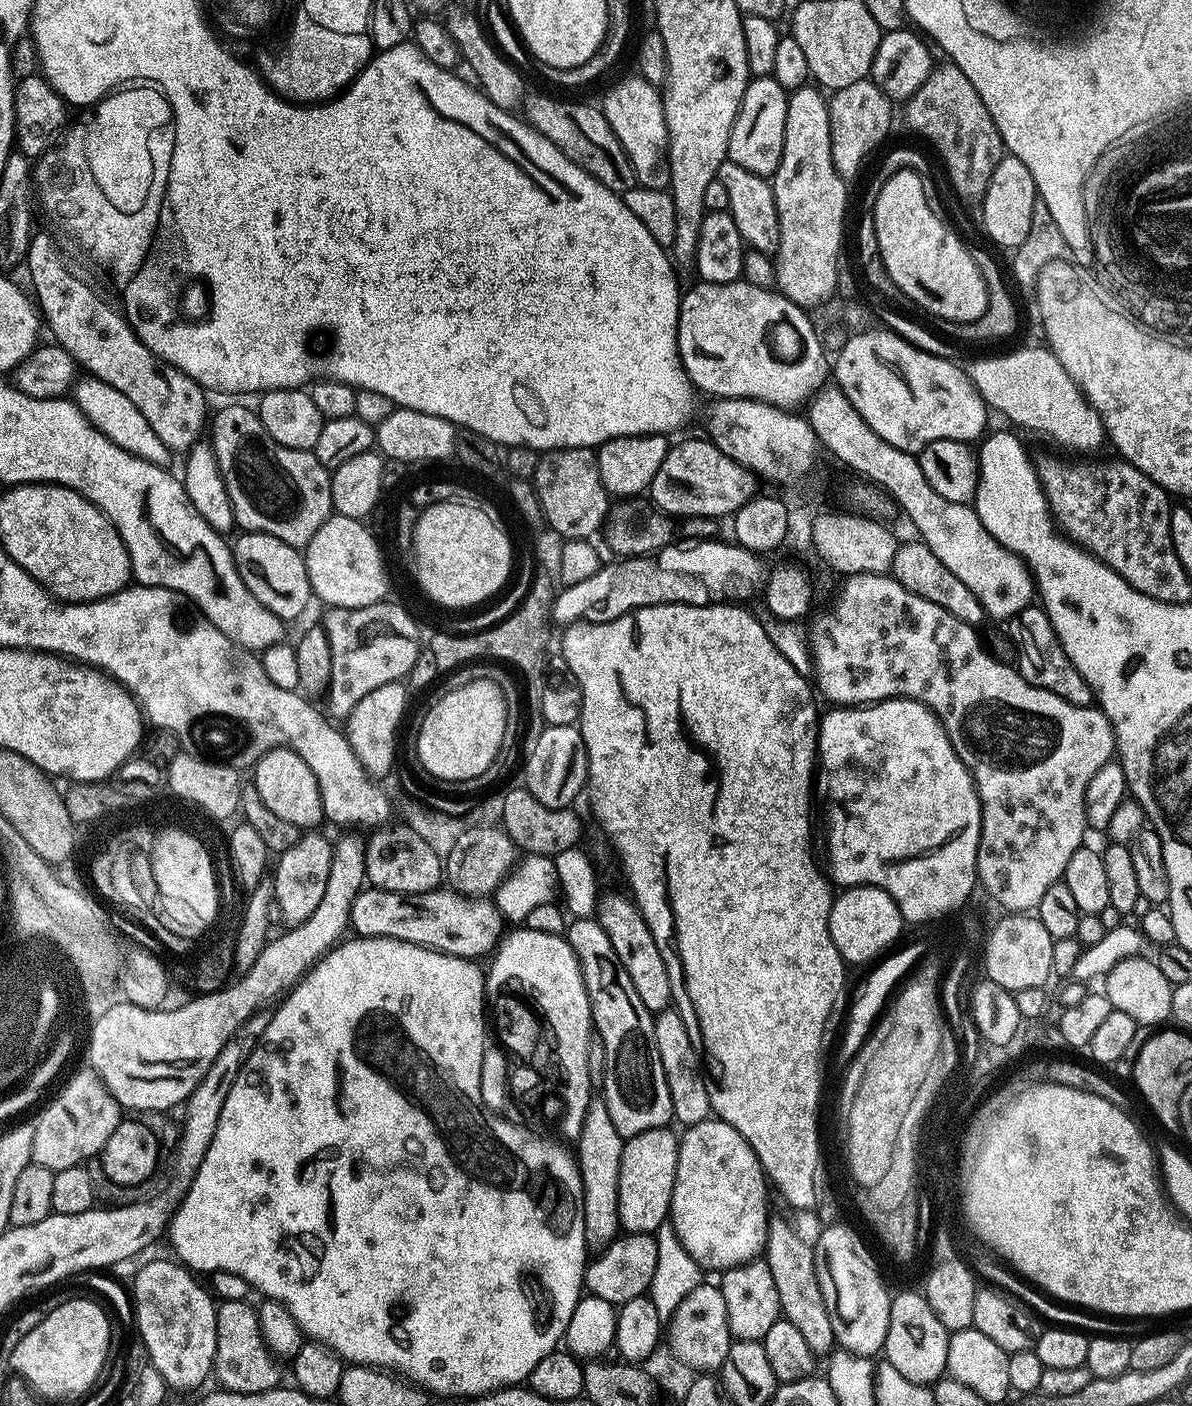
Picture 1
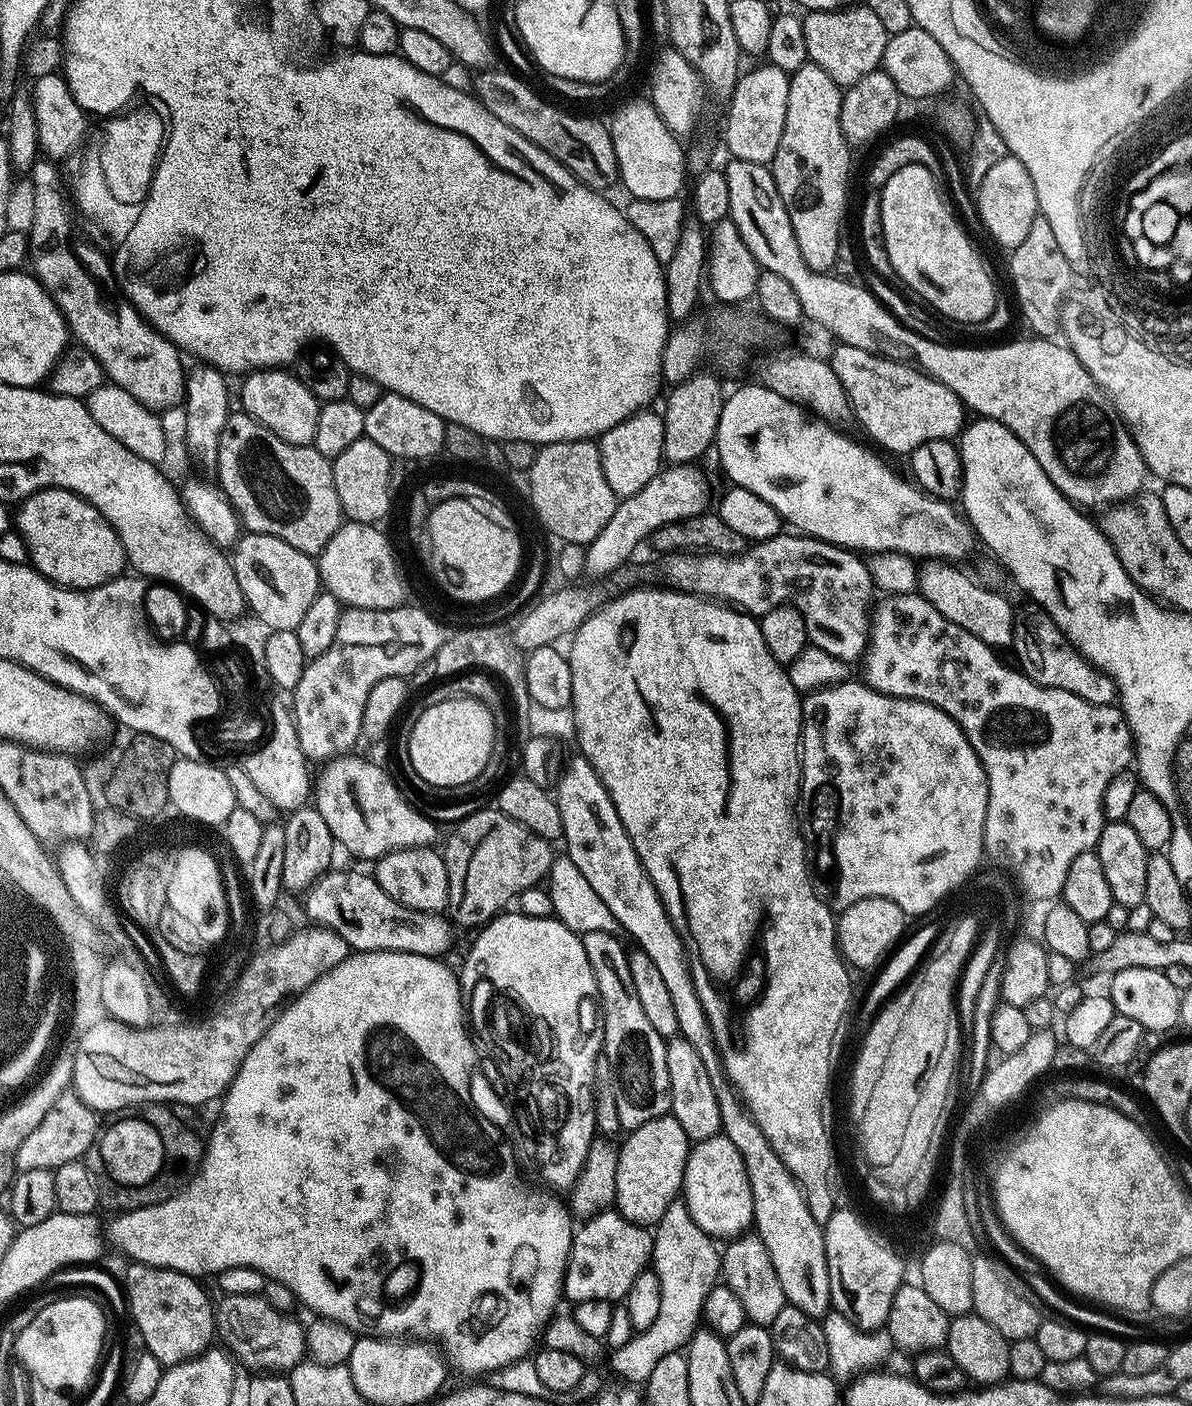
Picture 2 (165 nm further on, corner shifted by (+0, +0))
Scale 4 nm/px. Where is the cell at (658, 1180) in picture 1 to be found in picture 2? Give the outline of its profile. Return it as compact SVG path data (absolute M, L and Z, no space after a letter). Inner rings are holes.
M669 1114L631 1129L623 1140L624 1145L618 1148L615 1207L630 1222L655 1226L660 1223L662 1214L666 1214L666 1206L681 1195L690 1151L688 1135Z

